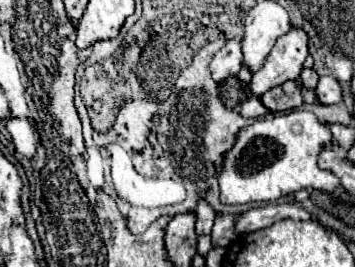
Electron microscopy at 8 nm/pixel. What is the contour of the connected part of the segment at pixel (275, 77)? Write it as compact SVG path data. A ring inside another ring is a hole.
M290 28L290 32L274 44L266 64L252 74L250 94L262 98L270 88L294 80L300 76L302 64L308 56L308 38L300 28Z

